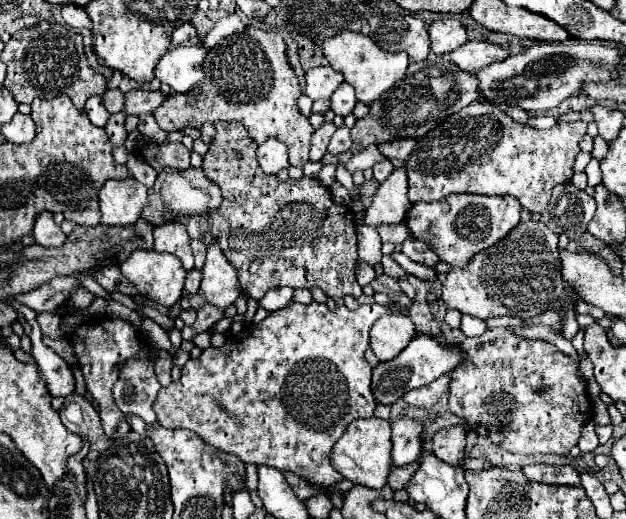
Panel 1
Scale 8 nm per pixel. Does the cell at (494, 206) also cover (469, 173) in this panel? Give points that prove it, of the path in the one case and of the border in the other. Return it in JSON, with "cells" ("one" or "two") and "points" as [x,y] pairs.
{"cells":"two","points":[[412,204],[438,201],[452,194],[470,193],[486,196],[512,195],[519,200],[522,208]]}

